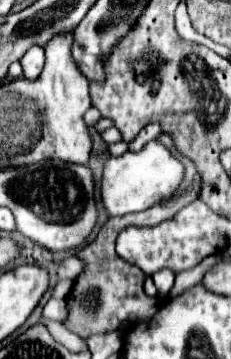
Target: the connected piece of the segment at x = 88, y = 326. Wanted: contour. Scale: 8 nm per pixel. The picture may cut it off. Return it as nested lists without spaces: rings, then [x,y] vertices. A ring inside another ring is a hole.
[[[186,158],[184,184],[180,186],[180,192],[176,192],[176,196],[172,196],[172,200],[166,200],[164,204],[156,204],[156,208],[150,208],[150,210],[144,210],[138,214],[110,218],[98,232],[96,240],[90,242],[88,246],[84,246],[76,254],[78,258],[82,258],[86,262],[86,270],[76,278],[76,286],[68,298],[70,314],[68,314],[68,322],[64,322],[64,326],[70,332],[86,338],[96,332],[114,332],[126,320],[134,324],[136,320],[148,320],[148,316],[154,316],[154,312],[158,308],[158,300],[144,292],[144,288],[142,288],[144,272],[140,272],[140,268],[134,268],[134,264],[128,264],[126,260],[120,260],[120,256],[116,256],[116,250],[114,250],[116,236],[118,236],[118,232],[122,232],[126,226],[132,226],[132,224],[158,226],[160,222],[170,220],[184,206],[188,206],[190,202],[194,202],[198,198],[200,188],[202,188],[200,172],[196,170],[196,164]],[[88,300],[90,300],[90,304],[88,304]]]

